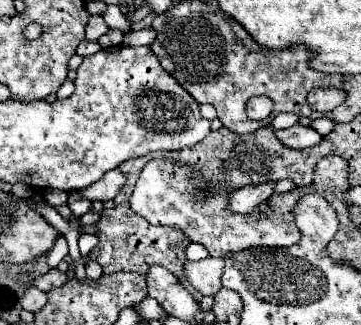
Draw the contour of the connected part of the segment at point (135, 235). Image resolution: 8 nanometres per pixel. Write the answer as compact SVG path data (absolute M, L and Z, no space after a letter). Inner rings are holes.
M145 155L139 159L129 159L123 165L119 165L119 169L125 173L127 177L127 185L123 185L123 189L119 189L117 197L113 199L115 207L113 209L105 209L101 213L101 219L95 223L97 227L97 247L89 253L91 261L97 261L103 267L103 273L119 273L119 271L137 271L141 275L147 273L149 265L157 263L163 265L165 269L169 269L179 281L183 281L183 263L187 261L185 257L185 247L191 243L191 239L173 227L155 227L149 225L147 219L139 219L137 213L131 211L129 207L129 197L133 193L133 185L141 173L141 169L157 155Z

